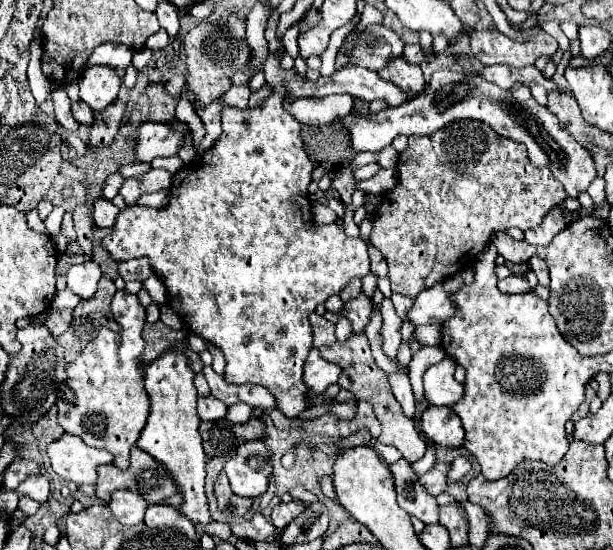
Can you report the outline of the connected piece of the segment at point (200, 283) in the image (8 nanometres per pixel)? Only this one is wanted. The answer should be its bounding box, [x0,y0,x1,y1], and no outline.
[103,19,405,419]

